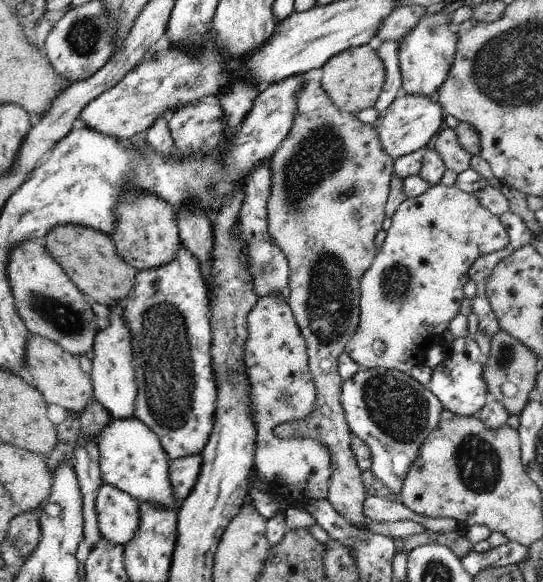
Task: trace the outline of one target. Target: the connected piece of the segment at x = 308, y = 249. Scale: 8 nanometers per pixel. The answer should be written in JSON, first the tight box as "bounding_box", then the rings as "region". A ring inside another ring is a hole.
{"bounding_box":[267,81,392,529],"region":[[[304,81],[304,89],[296,97],[295,124],[279,149],[272,156],[271,196],[267,211],[270,233],[292,261],[292,313],[299,323],[303,336],[307,338],[311,355],[311,373],[318,387],[318,403],[313,413],[300,423],[294,423],[294,431],[304,438],[316,437],[331,452],[334,467],[328,482],[327,500],[350,525],[358,529],[366,528],[364,500],[367,491],[362,484],[363,473],[352,453],[350,426],[342,405],[343,378],[340,377],[339,357],[343,355],[350,337],[356,331],[360,315],[360,281],[376,257],[374,237],[382,229],[384,205],[388,197],[392,158],[379,142],[376,126],[362,125],[358,117],[348,111],[338,109],[320,82]]]}

